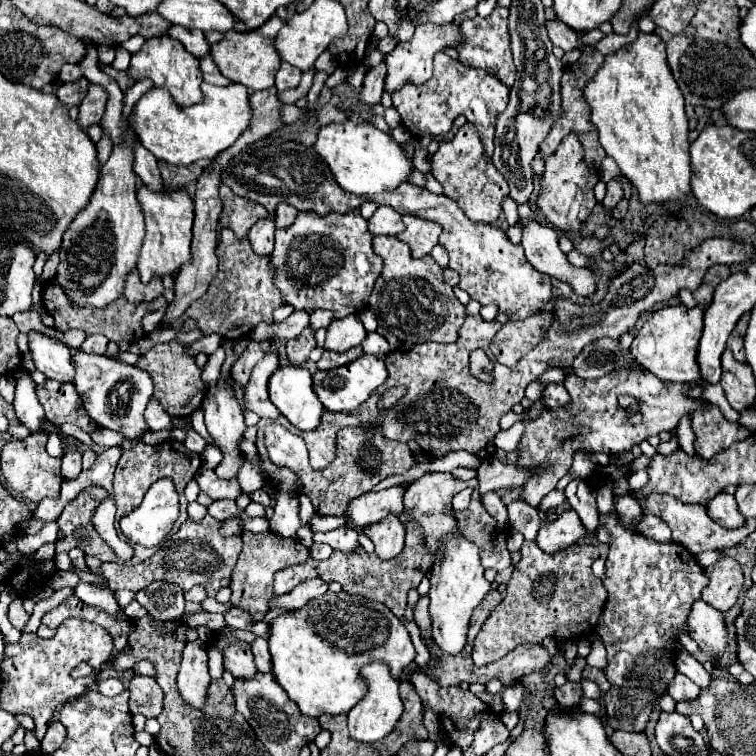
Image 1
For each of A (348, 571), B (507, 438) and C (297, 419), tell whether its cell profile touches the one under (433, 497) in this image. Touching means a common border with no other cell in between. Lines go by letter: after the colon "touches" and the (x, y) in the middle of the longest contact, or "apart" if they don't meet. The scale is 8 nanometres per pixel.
A: touches (423, 541)
B: apart
C: apart

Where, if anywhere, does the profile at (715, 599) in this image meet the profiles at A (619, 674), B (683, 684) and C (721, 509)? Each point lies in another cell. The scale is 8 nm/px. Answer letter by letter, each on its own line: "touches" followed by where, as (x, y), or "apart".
A: touches (706, 585)
B: apart
C: apart

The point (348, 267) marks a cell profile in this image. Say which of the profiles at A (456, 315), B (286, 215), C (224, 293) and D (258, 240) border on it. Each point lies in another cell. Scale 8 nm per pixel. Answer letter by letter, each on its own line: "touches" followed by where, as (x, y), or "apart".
A: touches (381, 270)
B: touches (291, 224)
C: touches (273, 282)
D: touches (274, 242)

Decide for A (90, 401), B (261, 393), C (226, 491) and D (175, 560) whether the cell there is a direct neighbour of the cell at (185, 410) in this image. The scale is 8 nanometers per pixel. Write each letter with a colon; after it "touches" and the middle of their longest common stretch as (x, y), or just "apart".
A: touches (149, 373)
B: apart
C: apart
D: apart

